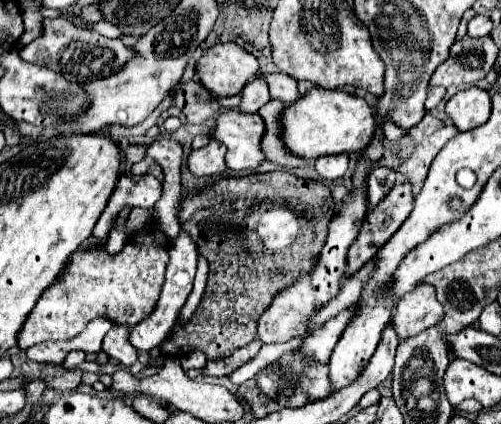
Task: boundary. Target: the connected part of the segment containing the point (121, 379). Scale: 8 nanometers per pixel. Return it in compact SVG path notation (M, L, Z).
M119 369L113 373L113 385L111 389L121 391L121 393L139 393L143 391L143 381L131 375L127 369Z

